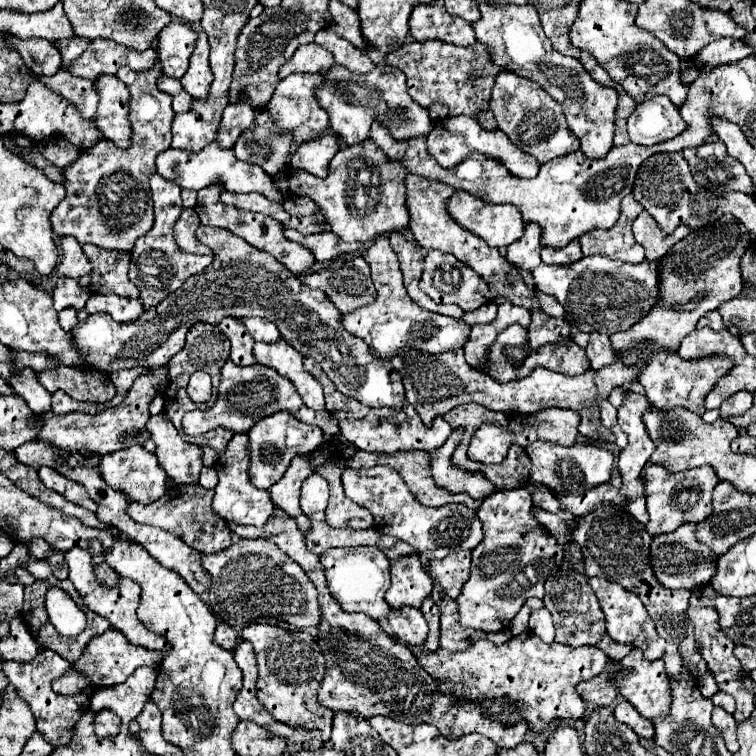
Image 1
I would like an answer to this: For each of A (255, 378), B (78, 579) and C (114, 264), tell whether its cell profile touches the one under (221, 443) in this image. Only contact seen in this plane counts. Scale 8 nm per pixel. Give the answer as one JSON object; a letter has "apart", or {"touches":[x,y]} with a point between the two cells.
{"A":{"touches":[223,428]},"B":"apart","C":"apart"}

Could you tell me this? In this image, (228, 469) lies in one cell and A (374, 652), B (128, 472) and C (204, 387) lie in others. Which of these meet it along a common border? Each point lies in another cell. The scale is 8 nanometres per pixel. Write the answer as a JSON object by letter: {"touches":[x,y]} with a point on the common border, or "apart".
{"A":{"touches":[253,525]},"B":"apart","C":"apart"}

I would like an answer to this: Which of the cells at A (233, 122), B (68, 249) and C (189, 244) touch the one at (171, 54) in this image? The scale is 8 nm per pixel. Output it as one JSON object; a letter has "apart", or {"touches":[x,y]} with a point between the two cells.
{"A":"apart","B":"apart","C":"apart"}

